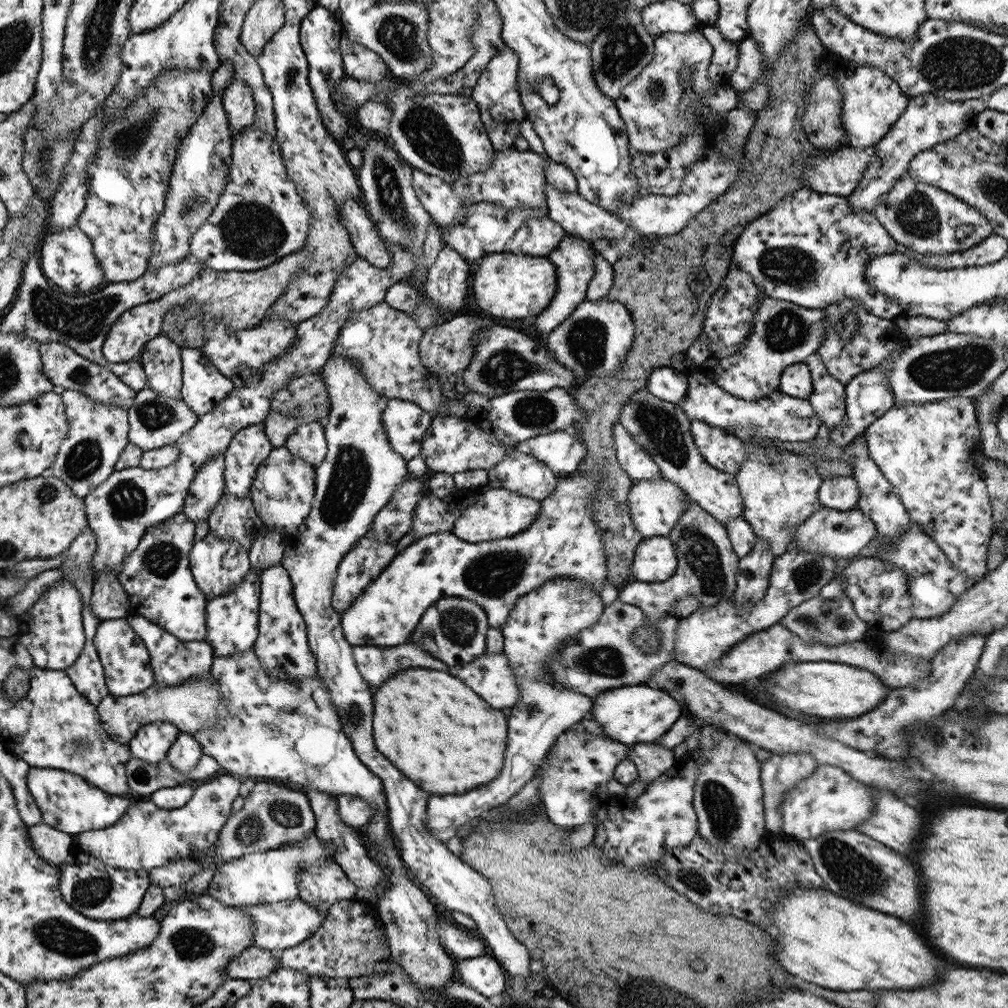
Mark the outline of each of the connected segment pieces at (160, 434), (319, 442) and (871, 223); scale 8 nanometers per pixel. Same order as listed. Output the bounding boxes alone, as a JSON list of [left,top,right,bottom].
[[128,388,199,451],[283,421,329,468],[729,186,903,320]]

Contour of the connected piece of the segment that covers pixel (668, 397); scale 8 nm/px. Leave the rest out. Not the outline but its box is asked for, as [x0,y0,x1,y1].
[645,367,688,404]

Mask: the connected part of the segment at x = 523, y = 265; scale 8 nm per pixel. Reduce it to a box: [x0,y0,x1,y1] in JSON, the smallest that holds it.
[469,251,557,320]

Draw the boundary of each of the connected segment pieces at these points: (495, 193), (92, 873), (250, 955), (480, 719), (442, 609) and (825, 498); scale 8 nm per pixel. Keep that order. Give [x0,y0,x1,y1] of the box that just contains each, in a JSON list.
[[453,148,547,210],[60,848,152,920],[228,945,279,982],[374,668,506,794],[408,597,489,666],[817,476,859,511]]

